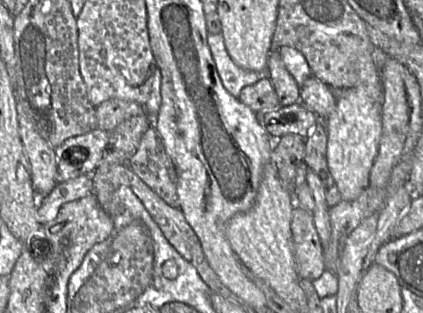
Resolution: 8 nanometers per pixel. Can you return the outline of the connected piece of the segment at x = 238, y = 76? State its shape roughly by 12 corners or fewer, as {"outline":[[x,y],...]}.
{"outline":[[208,33],[208,45],[222,85],[238,98],[244,87],[269,77],[268,68],[237,66],[222,33]]}

